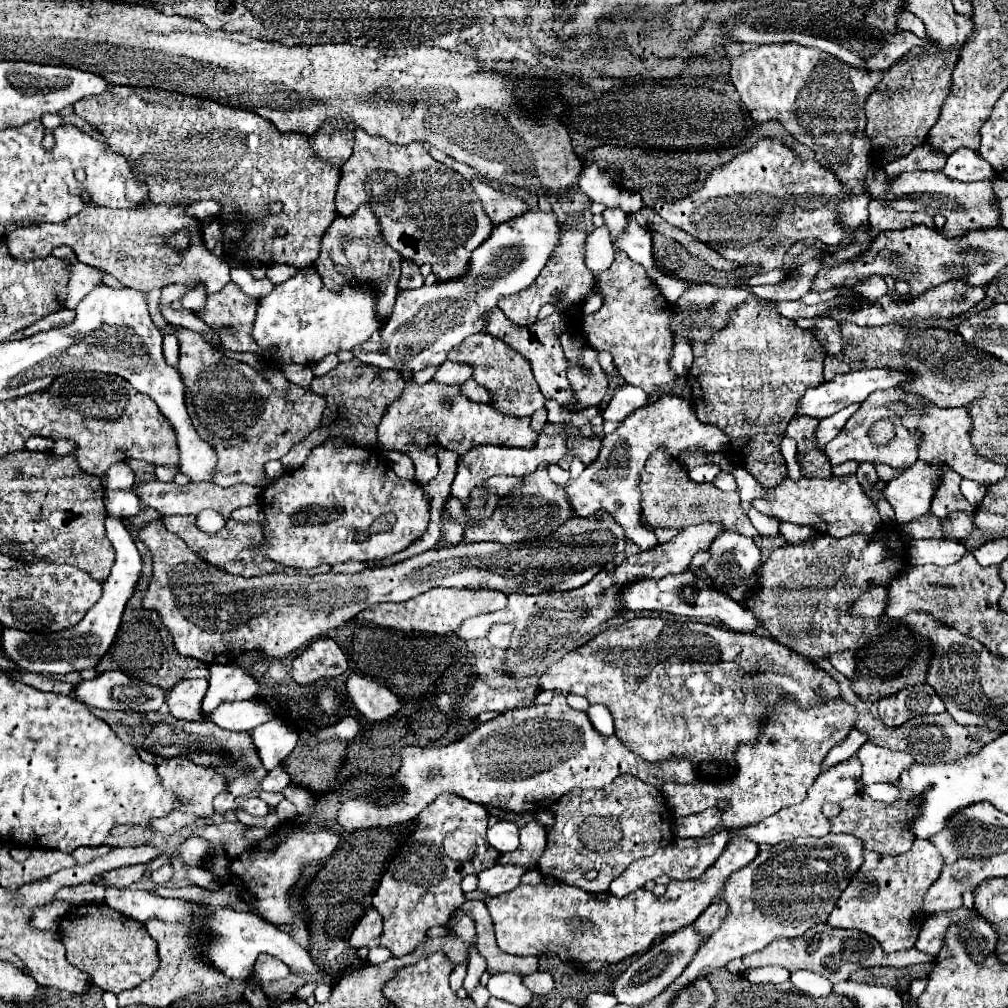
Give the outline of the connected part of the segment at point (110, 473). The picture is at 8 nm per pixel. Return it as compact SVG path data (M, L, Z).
M117 463L107 469L101 481L105 489L127 489L131 483L135 483L135 473L127 463Z

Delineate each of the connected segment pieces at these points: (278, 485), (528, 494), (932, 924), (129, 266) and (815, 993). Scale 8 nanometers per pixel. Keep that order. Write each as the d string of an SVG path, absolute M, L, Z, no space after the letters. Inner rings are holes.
M341 439L325 441L323 445L315 447L307 461L295 469L287 471L281 479L277 479L271 487L265 487L261 495L261 509L265 513L263 535L267 545L257 549L259 553L275 559L283 565L297 567L297 569L313 569L321 563L341 563L341 561L369 561L369 559L385 559L403 549L407 549L413 541L417 541L429 527L429 499L419 483L397 477L389 465L385 465L377 453L353 447ZM381 515L395 515L395 523L389 531L369 533L365 541L355 539L355 531L369 531L371 525Z
M549 465L537 467L535 473L525 475L519 493L509 495L509 497L505 495L503 499L499 499L493 515L487 517L487 519L481 519L477 525L473 525L471 515L467 513L467 509L455 497L445 501L447 519L467 523L465 541L499 541L499 543L509 545L509 543L521 543L521 541L527 541L527 539L533 539L533 537L543 537L543 535L557 531L573 515L571 515L571 503L567 503L565 487L557 485L549 479L547 467Z
M955 909L955 911L939 911L939 913L931 913L927 917L927 921L923 923L921 927L921 933L917 937L917 943L915 947L923 953L931 953L931 955L937 955L939 949L943 947L943 939L945 939L945 933L947 933L947 927L955 925L955 923L961 923L965 919L973 919L973 917L979 917L973 909Z
M87 203L79 215L63 223L19 227L5 237L5 243L9 255L19 261L45 259L55 247L69 245L81 263L97 267L137 291L161 289L171 283L203 287L207 293L221 291L229 283L229 265L225 258L213 255L199 235L195 235L195 243L191 243L187 251L167 251L167 247L163 247L163 235L171 235L171 231L179 231L179 227L195 227L199 231L201 221L189 215L187 207L189 205L147 203L135 209L111 209Z
M795 971L791 975L791 983L811 997L825 997L831 993L831 983L813 971Z

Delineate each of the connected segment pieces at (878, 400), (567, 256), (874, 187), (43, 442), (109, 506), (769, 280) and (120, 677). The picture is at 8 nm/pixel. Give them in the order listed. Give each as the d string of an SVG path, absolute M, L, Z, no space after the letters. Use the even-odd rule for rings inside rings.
M899 389L891 391L875 391L871 393L859 407L859 411L847 421L847 427L825 447L825 455L831 461L871 461L871 463L887 463L895 469L907 469L917 461L917 443L919 437L909 433L899 417L893 411L887 411L889 401L905 401L907 405L923 403L923 397L903 393Z
M571 229L571 231L563 231L561 235L561 243L557 245L557 249L553 251L549 263L545 265L545 269L539 273L539 277L535 279L535 283L511 297L503 297L499 299L499 309L505 313L507 319L511 319L517 325L531 325L533 321L537 321L537 311L545 305L545 303L553 303L553 291L561 289L565 293L563 301L557 303L561 309L565 309L567 305L571 305L575 309L575 305L581 305L581 301L587 297L587 293L593 287L593 275L585 265L585 231L579 229Z
M871 167L867 173L867 187L871 187L871 199L881 201L885 207L889 207L891 203L891 209L895 211L923 211L929 215L943 213L943 217L947 217L947 225L944 225L940 231L947 237L959 237L969 229L999 225L999 213L991 205L991 199L995 197L991 181L959 183L945 177L941 171L911 171L911 173L901 173L889 181L883 169Z
M31 437L27 441L29 451L51 451L51 447L53 447L53 441L49 441L45 437Z
M105 491L105 509L115 517L133 517L141 511L141 505L129 491Z
M773 270L764 275L755 275L755 277L751 277L751 279L743 279L741 283L743 283L743 285L747 285L747 287L753 287L753 285L760 284L775 284L784 278L785 273L783 271Z
M105 671L95 679L81 681L73 689L75 699L85 703L87 707L99 707L99 709L121 709L121 711L137 711L137 713L147 713L147 711L157 711L167 695L153 685L147 685L139 679L131 679L121 671Z

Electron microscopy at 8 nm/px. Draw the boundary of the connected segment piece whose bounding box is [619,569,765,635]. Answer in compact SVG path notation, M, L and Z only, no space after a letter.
M691 569L675 575L667 575L667 579L639 579L639 583L631 583L623 595L619 595L619 607L623 611L665 611L683 617L711 617L731 631L757 631L759 635L765 633L761 623L753 619L755 615L749 613L745 607L737 605L733 599L723 595L723 591L715 591L715 587L707 587L707 581L697 577Z

